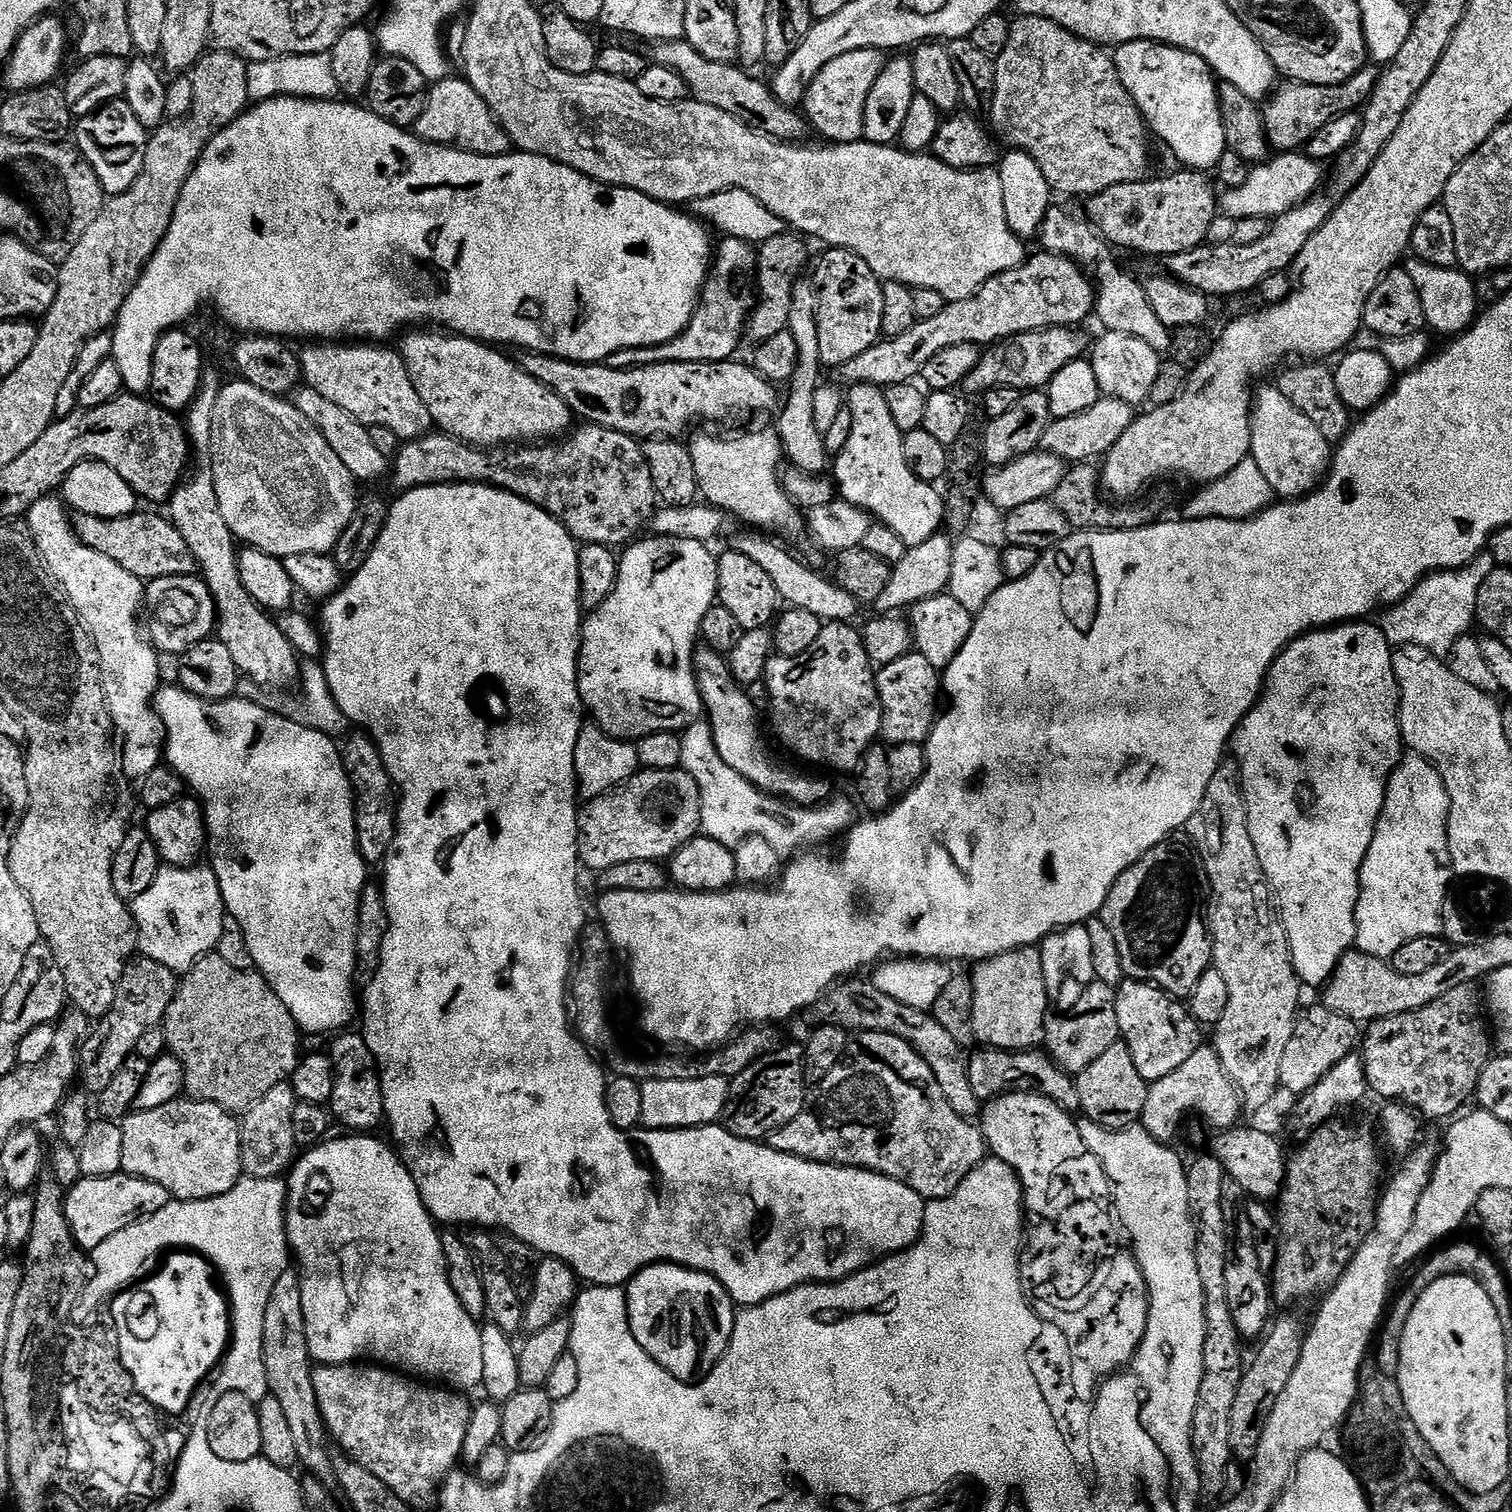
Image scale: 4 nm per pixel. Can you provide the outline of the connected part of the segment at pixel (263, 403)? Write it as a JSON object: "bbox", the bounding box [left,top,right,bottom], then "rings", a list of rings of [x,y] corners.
{"bbox":[210,380,357,558],"rings":[[[233,380],[233,384],[225,383],[221,387],[214,406],[213,446],[210,453],[212,477],[226,526],[230,526],[232,535],[241,545],[257,548],[271,556],[283,558],[331,553],[356,513],[357,480],[350,470],[346,470],[342,458],[334,454],[330,442],[322,438],[314,422],[296,409],[295,403],[266,394],[245,380]]]}

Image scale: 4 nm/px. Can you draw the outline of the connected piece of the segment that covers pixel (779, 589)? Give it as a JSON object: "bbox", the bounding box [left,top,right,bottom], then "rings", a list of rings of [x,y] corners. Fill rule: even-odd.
{"bbox":[731,530,858,624],"rings":[[[752,530],[744,531],[748,532],[734,537],[731,547],[738,554],[746,554],[746,558],[758,562],[758,567],[769,576],[770,582],[774,582],[774,590],[788,608],[807,610],[810,614],[814,614],[814,618],[829,624],[846,624],[855,621],[858,601],[841,584],[837,584],[835,579],[828,577],[827,580],[822,573],[815,572],[808,564],[803,564],[794,553],[787,552],[782,545],[767,540],[767,538],[772,539],[767,535],[757,534]]]}

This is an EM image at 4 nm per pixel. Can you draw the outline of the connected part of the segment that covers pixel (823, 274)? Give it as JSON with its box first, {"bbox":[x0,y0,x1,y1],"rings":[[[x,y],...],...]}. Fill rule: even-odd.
{"bbox":[814,248,884,370],"rings":[[[828,248],[820,256],[814,275],[816,293],[818,294],[818,351],[822,354],[821,365],[825,369],[835,370],[850,358],[858,358],[870,346],[874,346],[884,336],[882,330],[882,281],[879,276],[866,266],[858,254],[845,248]]]}

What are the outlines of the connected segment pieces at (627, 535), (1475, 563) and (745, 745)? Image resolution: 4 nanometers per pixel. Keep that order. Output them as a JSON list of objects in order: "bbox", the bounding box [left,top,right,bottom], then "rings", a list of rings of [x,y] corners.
[{"bbox":[390,422,658,545],"rings":[[[584,422],[579,426],[580,429],[577,427],[571,434],[555,442],[520,442],[515,446],[494,448],[463,444],[458,438],[433,430],[427,436],[399,445],[399,452],[390,468],[390,480],[400,487],[401,493],[425,488],[427,484],[485,484],[491,488],[500,488],[546,510],[546,514],[558,521],[581,545],[627,545],[643,533],[640,532],[643,528],[645,531],[651,525],[652,516],[658,507],[654,478],[650,478],[650,466],[646,462],[641,441],[597,424]]]},{"bbox":[1378,554,1497,658],"rings":[[[1481,554],[1461,568],[1441,570],[1425,576],[1411,594],[1399,604],[1391,605],[1383,613],[1384,617],[1379,617],[1378,623],[1384,637],[1393,646],[1413,644],[1441,658],[1447,657],[1454,642],[1469,635],[1471,628],[1468,627],[1473,627],[1476,619],[1478,590],[1497,566],[1494,557]]]},{"bbox":[692,646,833,806],"rings":[[[709,646],[697,647],[692,664],[696,668],[696,685],[700,688],[700,697],[704,699],[704,712],[708,724],[712,727],[714,744],[722,754],[722,762],[726,762],[730,770],[738,770],[742,778],[746,778],[764,792],[801,806],[819,806],[833,795],[832,788],[826,781],[799,776],[798,773],[783,768],[768,753],[768,748],[760,737],[760,720],[756,717],[757,705],[752,703],[747,691],[736,683],[728,669],[727,659],[719,651]]]}]

